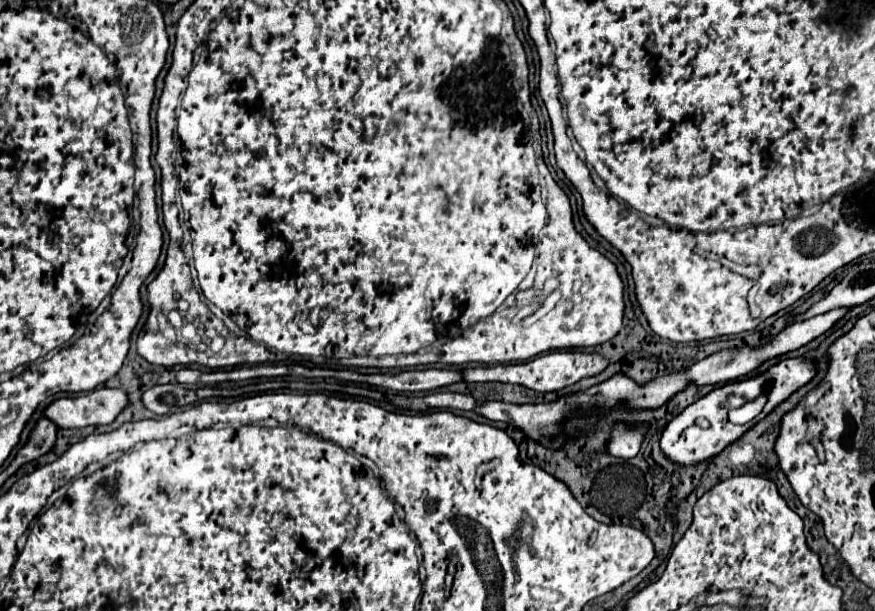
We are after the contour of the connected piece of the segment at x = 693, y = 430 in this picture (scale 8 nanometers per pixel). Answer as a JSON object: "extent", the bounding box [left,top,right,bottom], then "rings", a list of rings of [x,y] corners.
{"extent":[661,359,815,467],"rings":[[[783,359],[777,365],[769,367],[765,373],[759,373],[755,377],[749,379],[741,379],[741,381],[731,381],[727,385],[721,385],[717,389],[713,389],[711,393],[707,393],[705,397],[697,399],[693,405],[689,405],[687,409],[683,409],[663,431],[661,435],[661,451],[663,455],[681,467],[689,467],[689,465],[699,465],[715,455],[719,455],[729,443],[737,441],[747,429],[751,429],[757,421],[749,421],[745,425],[731,425],[727,419],[727,413],[731,409],[741,407],[743,403],[757,399],[759,395],[767,395],[767,403],[763,407],[763,411],[759,415],[767,415],[771,413],[781,401],[785,401],[793,391],[797,391],[801,385],[805,385],[807,381],[811,381],[811,377],[815,375],[815,367],[811,361],[807,359]]]}

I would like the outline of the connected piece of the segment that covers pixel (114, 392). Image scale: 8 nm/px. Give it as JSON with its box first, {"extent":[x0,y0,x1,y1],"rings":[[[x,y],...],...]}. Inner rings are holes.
{"extent":[45,389,127,429],"rings":[[[95,389],[79,397],[63,397],[45,409],[45,417],[61,429],[81,429],[87,425],[111,423],[127,405],[127,393],[121,389]]]}

